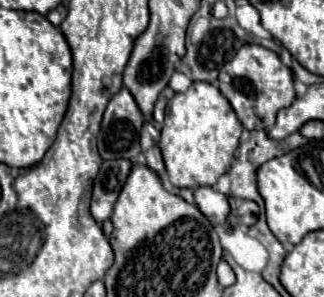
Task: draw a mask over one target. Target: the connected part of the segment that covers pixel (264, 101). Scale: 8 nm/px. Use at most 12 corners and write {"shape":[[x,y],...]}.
{"shape":[[245,44],[219,90],[247,130],[269,130],[295,100],[279,56]]}

